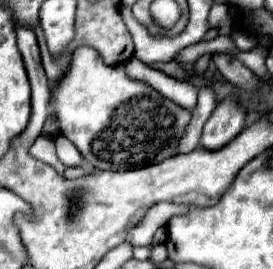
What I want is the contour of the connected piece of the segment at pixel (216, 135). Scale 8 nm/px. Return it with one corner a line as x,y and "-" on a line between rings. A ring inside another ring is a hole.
224,99
206,121
200,137
200,147
208,151
222,149
242,131
244,117
246,111
240,109
240,105
234,99

